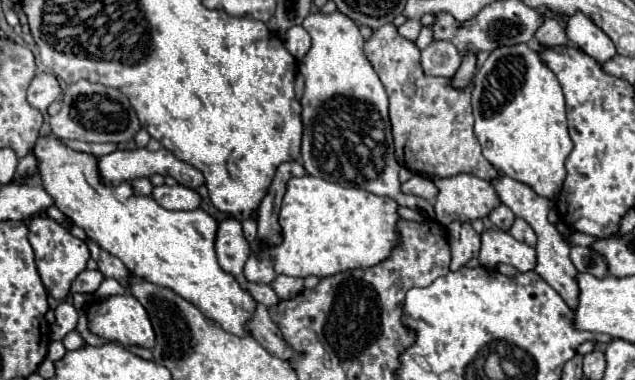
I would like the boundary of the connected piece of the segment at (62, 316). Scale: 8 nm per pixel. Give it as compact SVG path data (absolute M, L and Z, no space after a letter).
M59 303L59 307L55 309L55 327L53 327L53 333L57 333L59 339L63 339L69 331L73 331L77 327L77 311L71 303Z

